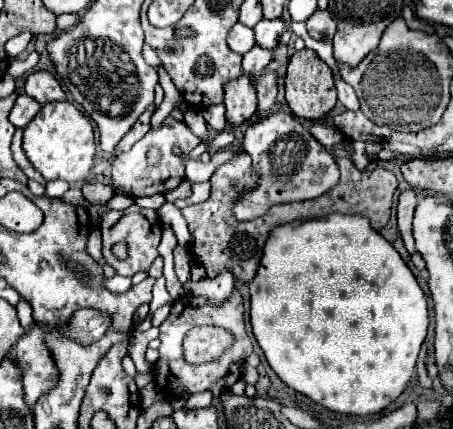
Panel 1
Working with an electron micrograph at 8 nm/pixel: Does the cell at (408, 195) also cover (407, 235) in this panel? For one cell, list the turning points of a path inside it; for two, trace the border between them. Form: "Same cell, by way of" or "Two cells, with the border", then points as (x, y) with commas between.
Same cell, by way of (407, 215)

